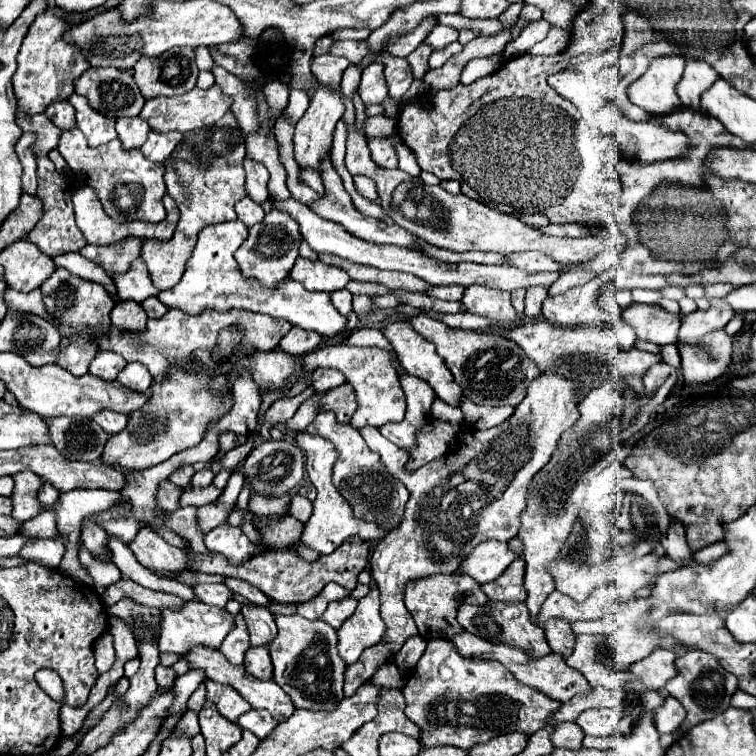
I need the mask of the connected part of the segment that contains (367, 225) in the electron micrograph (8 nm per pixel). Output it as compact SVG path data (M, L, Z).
M329 157L323 159L323 165L321 165L321 177L323 177L323 183L325 183L325 195L319 197L317 201L313 201L313 205L309 205L315 213L323 215L323 219L329 219L329 221L335 221L339 225L343 225L351 235L359 237L359 239L365 239L365 241L371 241L371 243L393 243L393 245L401 245L401 247L409 247L409 249L415 249L415 237L411 233L407 233L405 229L401 229L399 225L385 225L383 221L379 219L371 219L371 217L365 217L361 215L353 203L351 203L351 197L347 195L347 191L343 189L343 183L341 183L341 177L335 173Z

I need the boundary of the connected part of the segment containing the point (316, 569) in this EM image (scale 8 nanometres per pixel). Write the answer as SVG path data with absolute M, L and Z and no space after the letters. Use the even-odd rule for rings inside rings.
M351 537L341 547L337 547L337 551L333 551L331 555L321 555L315 563L307 563L293 549L267 549L261 555L245 561L239 567L229 565L229 561L221 553L199 555L199 553L191 551L189 555L193 559L195 571L217 573L223 577L239 577L239 579L249 581L251 585L257 585L269 599L273 599L277 603L295 603L297 605L297 603L305 603L305 601L313 599L331 581L353 591L357 585L357 575L369 563L369 545L365 541L361 541L359 537Z

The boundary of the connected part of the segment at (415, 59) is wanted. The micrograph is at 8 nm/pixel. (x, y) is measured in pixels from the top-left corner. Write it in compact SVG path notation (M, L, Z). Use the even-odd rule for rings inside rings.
M421 43L421 45L407 57L409 65L413 67L413 75L415 75L415 79L423 79L423 75L427 73L427 59L429 59L431 51L433 51L431 45Z

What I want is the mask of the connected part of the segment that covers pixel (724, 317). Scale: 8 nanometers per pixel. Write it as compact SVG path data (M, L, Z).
M711 299L711 307L707 311L693 311L681 317L679 341L699 343L705 333L723 329L733 319L733 315L735 311L725 299Z

